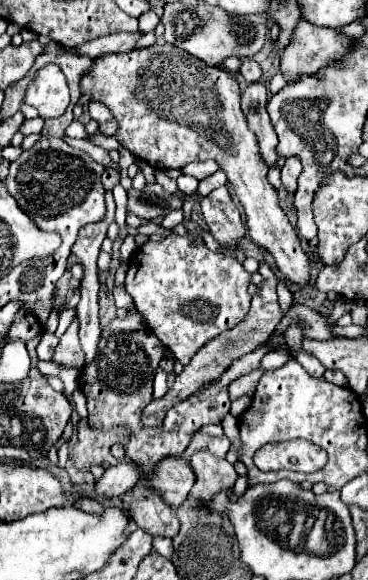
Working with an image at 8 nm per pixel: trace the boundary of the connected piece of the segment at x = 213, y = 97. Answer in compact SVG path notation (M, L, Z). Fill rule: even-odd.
M158 43L146 49L138 49L130 53L114 53L114 55L104 55L104 59L96 59L92 71L82 79L82 91L92 95L94 101L100 101L110 109L110 113L118 121L118 131L114 137L134 157L146 161L148 165L156 169L182 169L190 161L206 161L206 159L218 161L220 169L226 173L228 181L232 183L234 193L240 199L240 205L244 207L244 213L248 217L246 219L248 233L254 239L254 243L264 247L274 257L276 269L286 281L292 281L300 285L302 291L308 291L310 259L304 253L300 239L294 227L290 225L284 209L280 207L276 189L266 179L268 165L260 157L258 139L248 129L248 121L240 109L240 89L232 73L220 67L206 65L200 59L194 59L194 55L186 55L184 51L178 51L178 47L170 47L168 43Z

